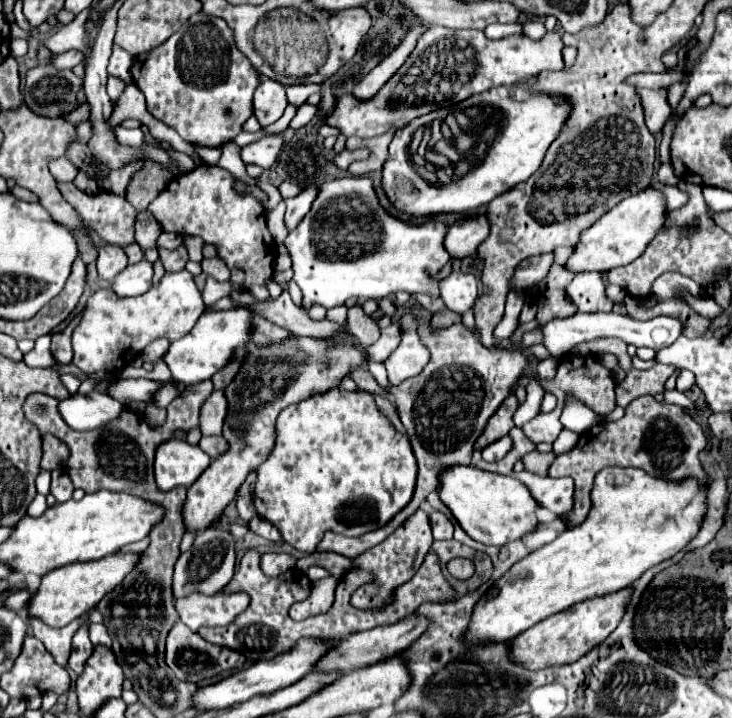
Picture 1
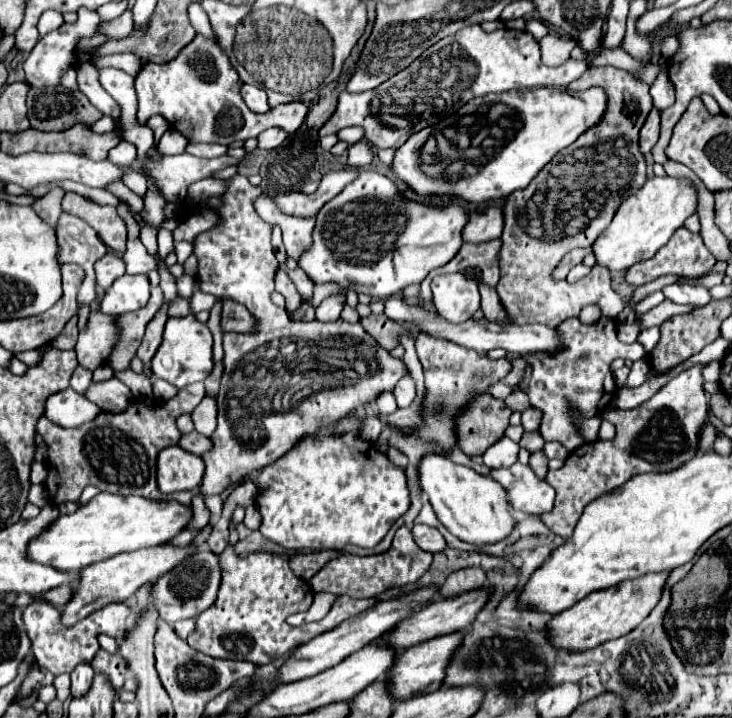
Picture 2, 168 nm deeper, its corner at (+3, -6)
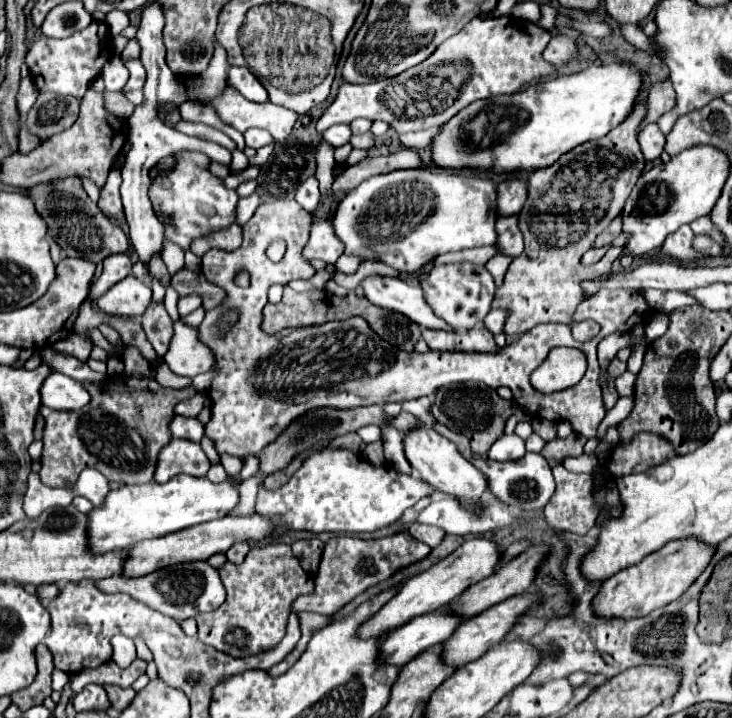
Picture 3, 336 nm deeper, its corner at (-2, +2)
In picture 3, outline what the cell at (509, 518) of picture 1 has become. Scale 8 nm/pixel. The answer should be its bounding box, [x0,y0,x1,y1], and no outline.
[404,424,488,508]

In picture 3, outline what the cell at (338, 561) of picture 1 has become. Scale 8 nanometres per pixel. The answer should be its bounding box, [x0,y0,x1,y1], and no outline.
[292,538,324,574]

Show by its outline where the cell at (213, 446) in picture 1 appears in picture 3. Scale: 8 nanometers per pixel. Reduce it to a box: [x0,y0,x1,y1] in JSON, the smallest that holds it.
[170,416,204,442]

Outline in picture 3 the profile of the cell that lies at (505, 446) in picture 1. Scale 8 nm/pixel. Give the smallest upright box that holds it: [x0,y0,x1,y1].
[488,434,526,462]

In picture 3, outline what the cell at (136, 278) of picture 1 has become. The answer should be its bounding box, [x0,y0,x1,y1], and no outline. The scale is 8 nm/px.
[98,276,152,316]

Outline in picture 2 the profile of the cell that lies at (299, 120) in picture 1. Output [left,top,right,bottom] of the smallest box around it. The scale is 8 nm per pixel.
[257,128,287,150]

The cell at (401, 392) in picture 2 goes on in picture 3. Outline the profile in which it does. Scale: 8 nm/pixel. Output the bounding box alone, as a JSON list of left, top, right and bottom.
[402,398,436,424]

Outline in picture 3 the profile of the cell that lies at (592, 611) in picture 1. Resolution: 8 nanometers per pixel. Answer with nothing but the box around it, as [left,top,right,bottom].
[594,538,716,618]

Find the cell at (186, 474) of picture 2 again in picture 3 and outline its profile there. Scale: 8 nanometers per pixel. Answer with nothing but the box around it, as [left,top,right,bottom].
[154,440,210,484]

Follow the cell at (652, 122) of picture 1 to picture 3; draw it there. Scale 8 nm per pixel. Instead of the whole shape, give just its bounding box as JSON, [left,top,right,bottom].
[638,124,666,160]

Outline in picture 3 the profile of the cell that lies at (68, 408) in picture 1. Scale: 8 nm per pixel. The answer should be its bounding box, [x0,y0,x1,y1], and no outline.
[42,372,90,410]

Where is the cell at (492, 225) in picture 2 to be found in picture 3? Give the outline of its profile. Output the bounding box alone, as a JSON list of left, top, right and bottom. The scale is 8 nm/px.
[498,178,528,216]

